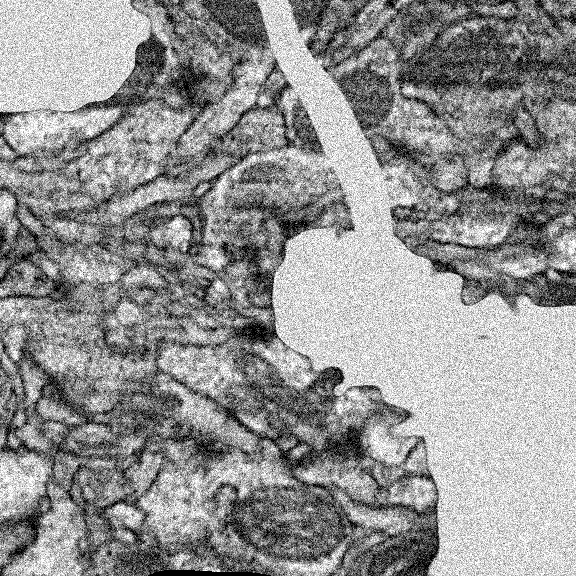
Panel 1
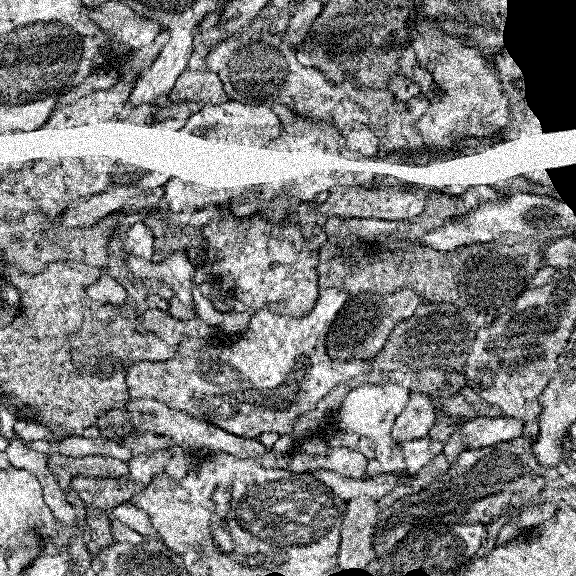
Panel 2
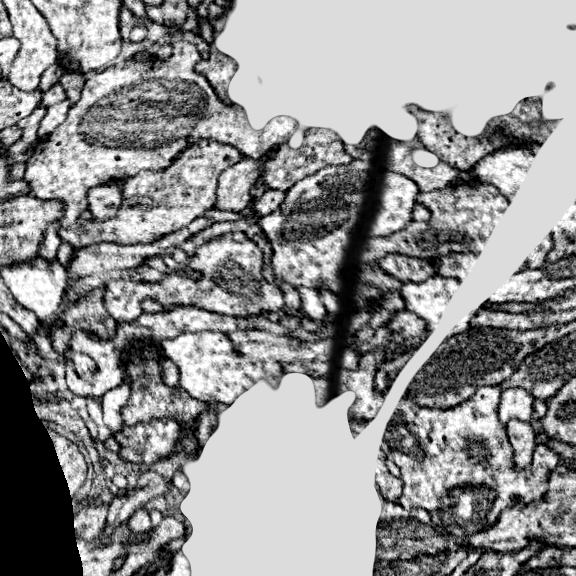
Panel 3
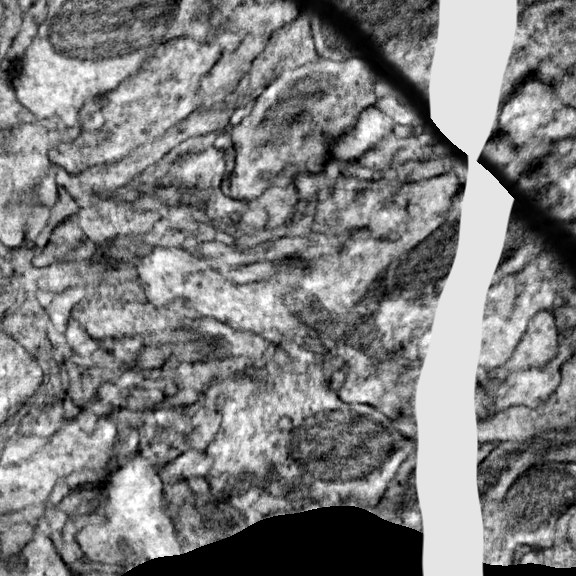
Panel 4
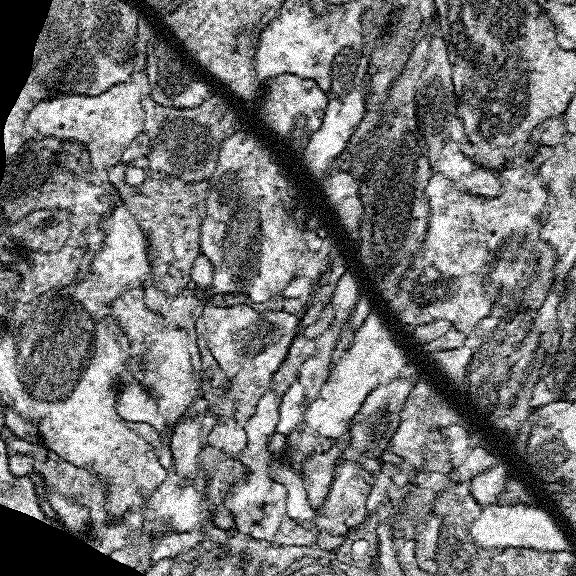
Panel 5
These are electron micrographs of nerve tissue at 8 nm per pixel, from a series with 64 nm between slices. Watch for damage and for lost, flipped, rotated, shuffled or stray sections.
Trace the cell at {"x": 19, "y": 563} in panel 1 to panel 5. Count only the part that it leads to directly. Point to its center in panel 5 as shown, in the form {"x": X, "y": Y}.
{"x": 543, "y": 528}

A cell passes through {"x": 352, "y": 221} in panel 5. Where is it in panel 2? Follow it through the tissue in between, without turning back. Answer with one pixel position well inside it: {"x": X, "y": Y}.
{"x": 266, "y": 264}

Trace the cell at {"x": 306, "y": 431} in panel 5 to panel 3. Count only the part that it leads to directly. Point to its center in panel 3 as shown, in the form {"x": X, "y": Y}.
{"x": 171, "y": 374}

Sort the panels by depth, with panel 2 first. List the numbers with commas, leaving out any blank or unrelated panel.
2, 1, 4, 3, 5

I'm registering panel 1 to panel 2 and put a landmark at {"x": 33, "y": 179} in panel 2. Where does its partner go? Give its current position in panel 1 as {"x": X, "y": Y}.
{"x": 87, "y": 161}

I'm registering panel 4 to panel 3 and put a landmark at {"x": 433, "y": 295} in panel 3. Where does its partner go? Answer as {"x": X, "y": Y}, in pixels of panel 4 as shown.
{"x": 433, "y": 195}

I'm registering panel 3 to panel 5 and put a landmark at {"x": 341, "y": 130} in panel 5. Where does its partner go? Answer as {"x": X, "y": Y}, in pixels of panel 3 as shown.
{"x": 515, "y": 291}

